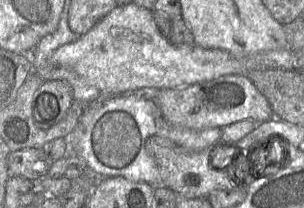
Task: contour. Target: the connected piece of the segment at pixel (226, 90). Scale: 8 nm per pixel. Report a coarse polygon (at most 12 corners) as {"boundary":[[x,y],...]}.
{"boundary":[[246,75],[157,92],[168,123],[196,130],[274,117]]}

